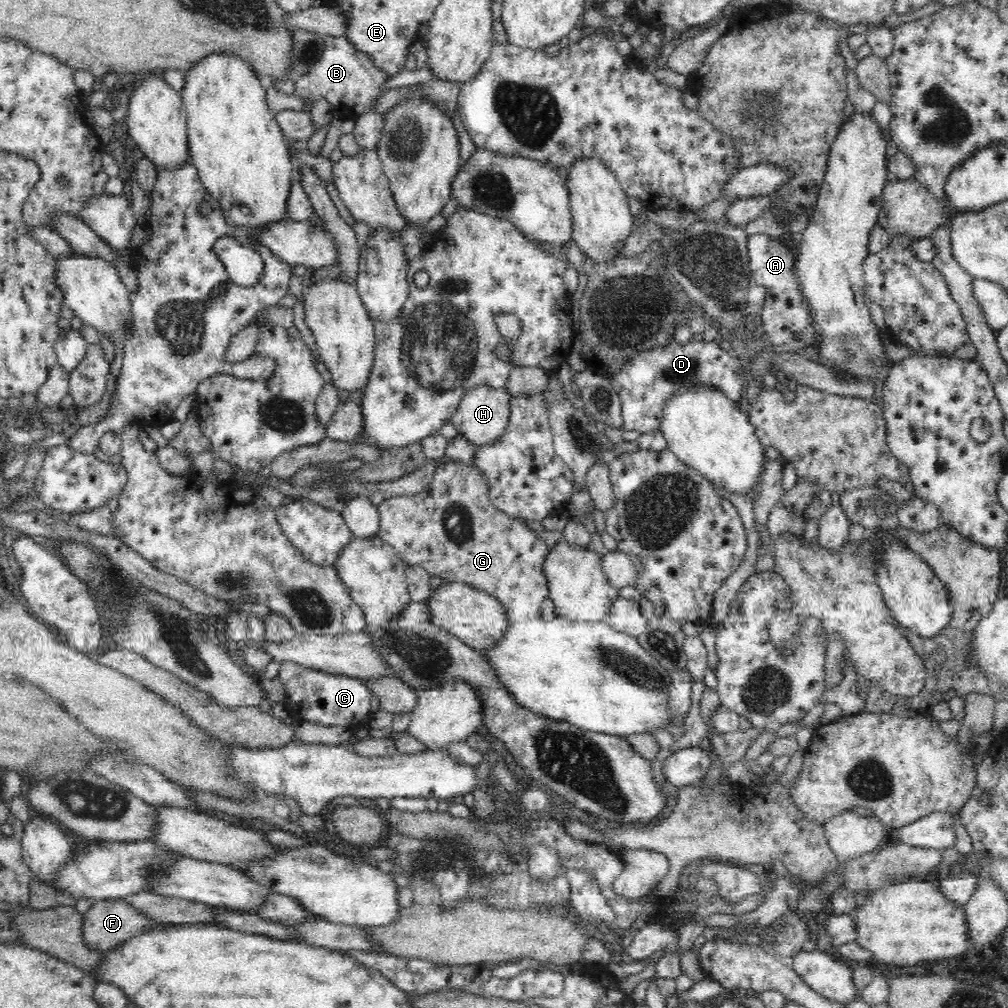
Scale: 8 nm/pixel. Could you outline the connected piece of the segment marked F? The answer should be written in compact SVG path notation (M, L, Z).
M106 900L106 902L96 902L83 914L82 931L84 931L84 939L90 947L106 952L122 946L126 940L130 940L134 936L142 936L154 928L164 927L165 924L170 926L172 923L157 922L154 917L136 909L128 901Z

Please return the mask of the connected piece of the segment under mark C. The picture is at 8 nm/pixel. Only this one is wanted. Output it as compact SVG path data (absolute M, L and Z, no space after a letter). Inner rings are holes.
M281 662L279 677L284 685L287 696L285 700L286 708L298 713L302 721L356 729L368 724L373 716L372 708L370 708L372 691L370 691L370 687L361 679L326 673L319 669L308 668L302 664L297 664L296 662Z

